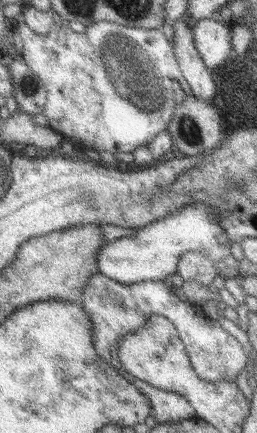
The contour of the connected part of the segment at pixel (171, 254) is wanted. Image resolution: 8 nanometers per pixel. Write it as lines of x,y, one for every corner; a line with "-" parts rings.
191,203
179,208
145,227
135,229
129,236
101,244
95,254
97,273
120,283
131,285
146,281
163,281
167,275
175,278
179,256
185,252
195,251
209,258
217,270
217,275
234,278
238,275
239,263
229,251
231,241
223,233
215,215
201,203

